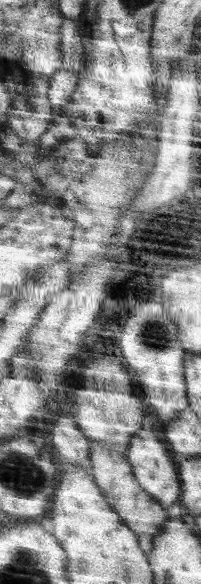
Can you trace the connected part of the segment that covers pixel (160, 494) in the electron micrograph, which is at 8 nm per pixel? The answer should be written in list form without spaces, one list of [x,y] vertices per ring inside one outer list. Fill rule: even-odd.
[[[142,430],[142,432],[138,432],[138,436],[133,436],[129,459],[140,484],[165,507],[170,508],[181,500],[183,497],[181,474],[178,474],[178,466],[172,460],[170,450],[166,448],[166,444],[162,442],[162,438],[158,436],[156,430]]]

